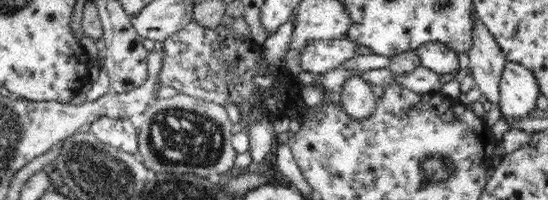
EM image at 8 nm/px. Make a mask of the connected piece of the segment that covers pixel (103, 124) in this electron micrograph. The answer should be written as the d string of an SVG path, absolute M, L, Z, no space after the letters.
M102 117L95 120L88 128L109 146L128 153L137 151L138 141L134 138L134 128L129 119Z

